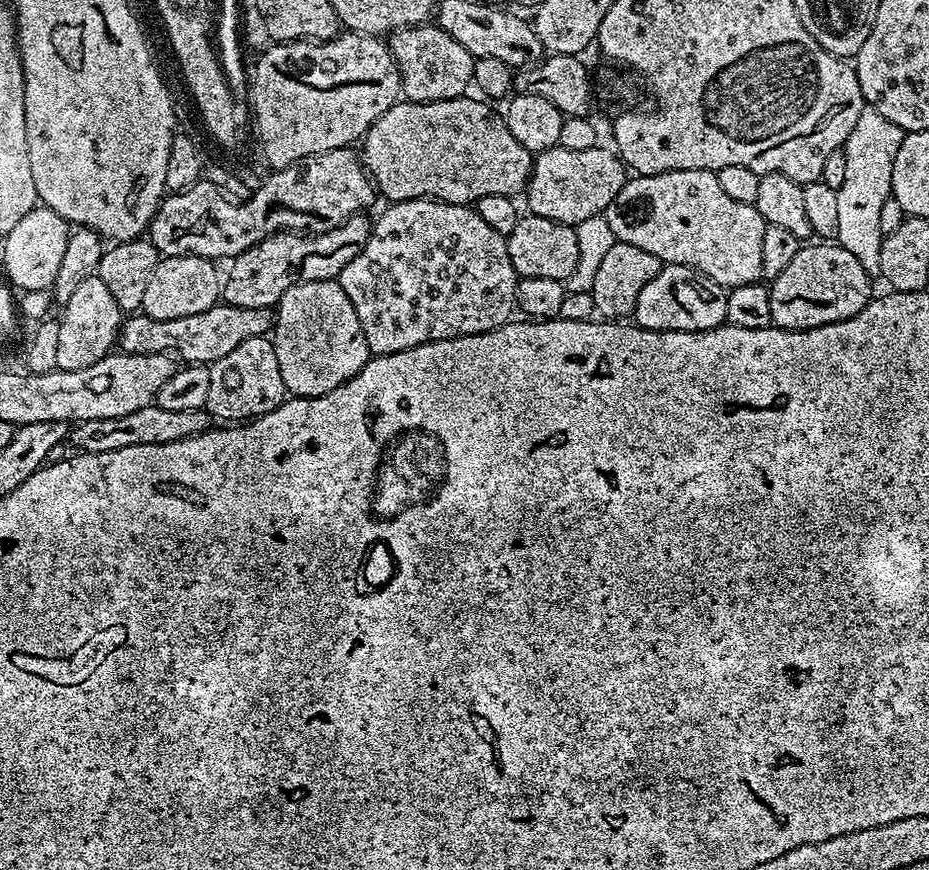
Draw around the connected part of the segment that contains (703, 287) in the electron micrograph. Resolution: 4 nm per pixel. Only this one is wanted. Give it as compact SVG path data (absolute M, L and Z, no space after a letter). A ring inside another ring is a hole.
M669 264L661 267L658 278L649 282L642 294L638 294L638 306L634 320L649 334L671 334L673 332L712 332L728 319L726 302L728 292L709 276L687 268L685 264Z

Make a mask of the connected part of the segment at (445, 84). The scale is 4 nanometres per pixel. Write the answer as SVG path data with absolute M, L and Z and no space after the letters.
M425 22L414 28L399 28L387 37L386 43L396 63L400 66L400 83L402 92L411 103L428 104L431 100L454 100L465 95L473 83L472 66L474 58L460 45L453 36L446 34L435 23Z

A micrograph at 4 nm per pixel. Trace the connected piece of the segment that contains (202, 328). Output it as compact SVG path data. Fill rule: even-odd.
M217 302L202 314L190 314L186 318L174 320L152 320L143 314L129 315L123 321L118 344L128 354L169 352L181 361L184 359L189 365L210 366L218 358L226 358L230 350L242 346L242 342L246 342L247 339L268 336L273 328L274 316L269 309L239 308L227 302Z

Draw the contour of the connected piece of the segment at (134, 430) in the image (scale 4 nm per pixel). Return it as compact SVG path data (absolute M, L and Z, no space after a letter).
M153 402L134 414L122 414L122 418L100 418L94 422L82 422L70 432L70 444L77 453L102 454L114 450L126 450L126 446L158 446L179 440L192 439L206 431L210 417L204 408L198 410L162 410Z

